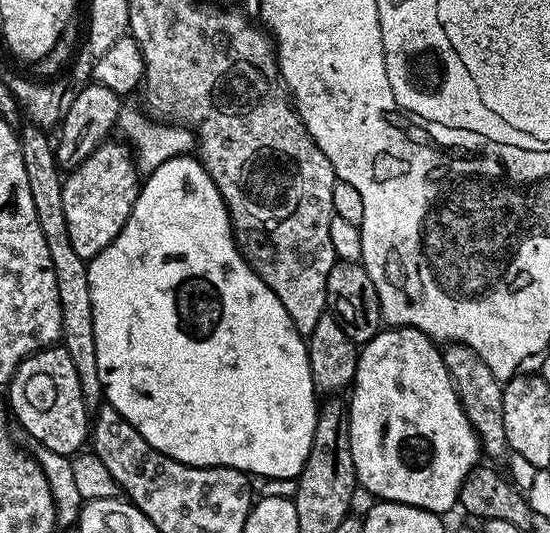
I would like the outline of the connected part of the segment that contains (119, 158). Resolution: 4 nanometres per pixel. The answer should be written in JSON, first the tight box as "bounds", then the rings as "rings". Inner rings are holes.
{"bounds":[63,142,141,261],"rings":[[[105,142],[81,166],[70,169],[63,181],[65,198],[65,226],[69,226],[69,242],[85,261],[92,260],[109,242],[121,234],[127,216],[139,197],[141,173],[135,167],[132,149],[126,143]]]}

